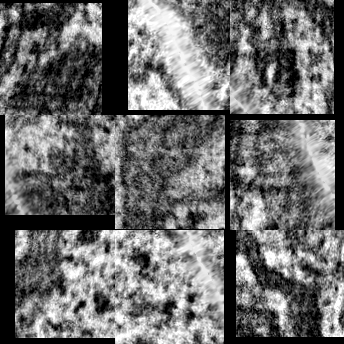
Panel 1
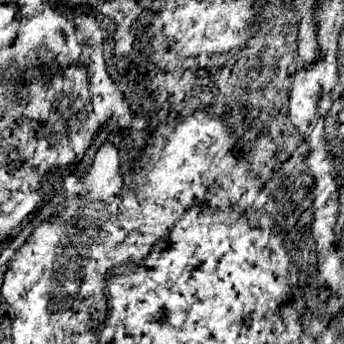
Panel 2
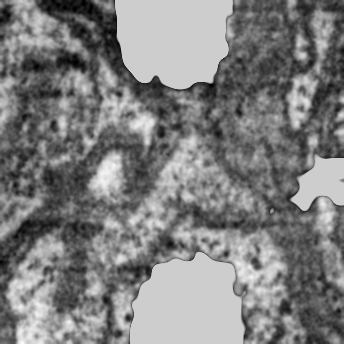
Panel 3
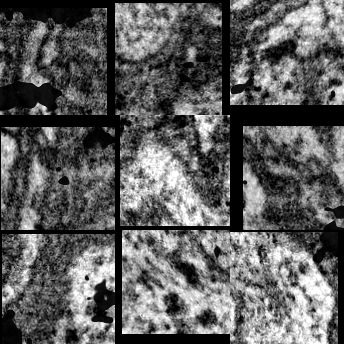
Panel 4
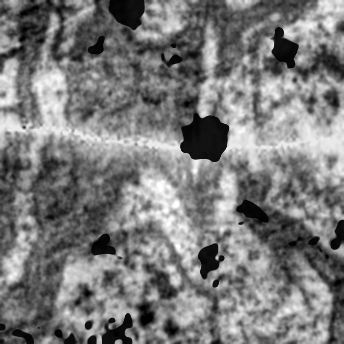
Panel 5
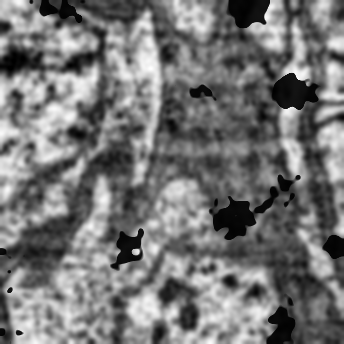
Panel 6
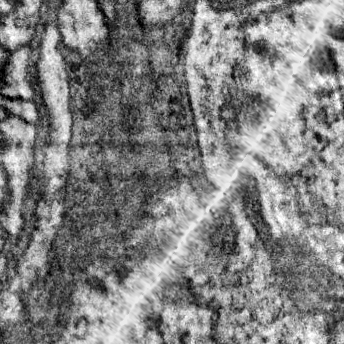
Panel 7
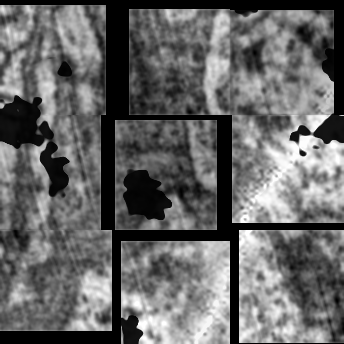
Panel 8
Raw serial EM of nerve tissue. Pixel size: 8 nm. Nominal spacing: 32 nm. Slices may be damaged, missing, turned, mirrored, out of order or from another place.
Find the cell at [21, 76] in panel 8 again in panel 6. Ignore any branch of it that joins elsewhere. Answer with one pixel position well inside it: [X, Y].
[337, 90]

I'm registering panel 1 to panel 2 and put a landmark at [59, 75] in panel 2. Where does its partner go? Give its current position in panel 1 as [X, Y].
[55, 77]

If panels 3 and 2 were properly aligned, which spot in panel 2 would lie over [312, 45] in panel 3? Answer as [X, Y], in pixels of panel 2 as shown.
[313, 36]

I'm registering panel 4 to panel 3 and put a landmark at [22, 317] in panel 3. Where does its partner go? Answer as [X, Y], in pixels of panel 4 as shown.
[319, 323]

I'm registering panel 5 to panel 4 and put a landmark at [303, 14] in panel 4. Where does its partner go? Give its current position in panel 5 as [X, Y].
[297, 28]

